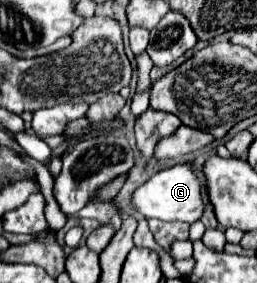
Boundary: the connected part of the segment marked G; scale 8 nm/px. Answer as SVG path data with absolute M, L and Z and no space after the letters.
M175 164L171 168L165 168L157 172L149 182L145 182L141 188L135 190L133 194L135 208L145 216L145 218L157 218L165 222L187 222L193 224L195 220L201 218L205 204L201 198L201 180L195 174L191 164Z

